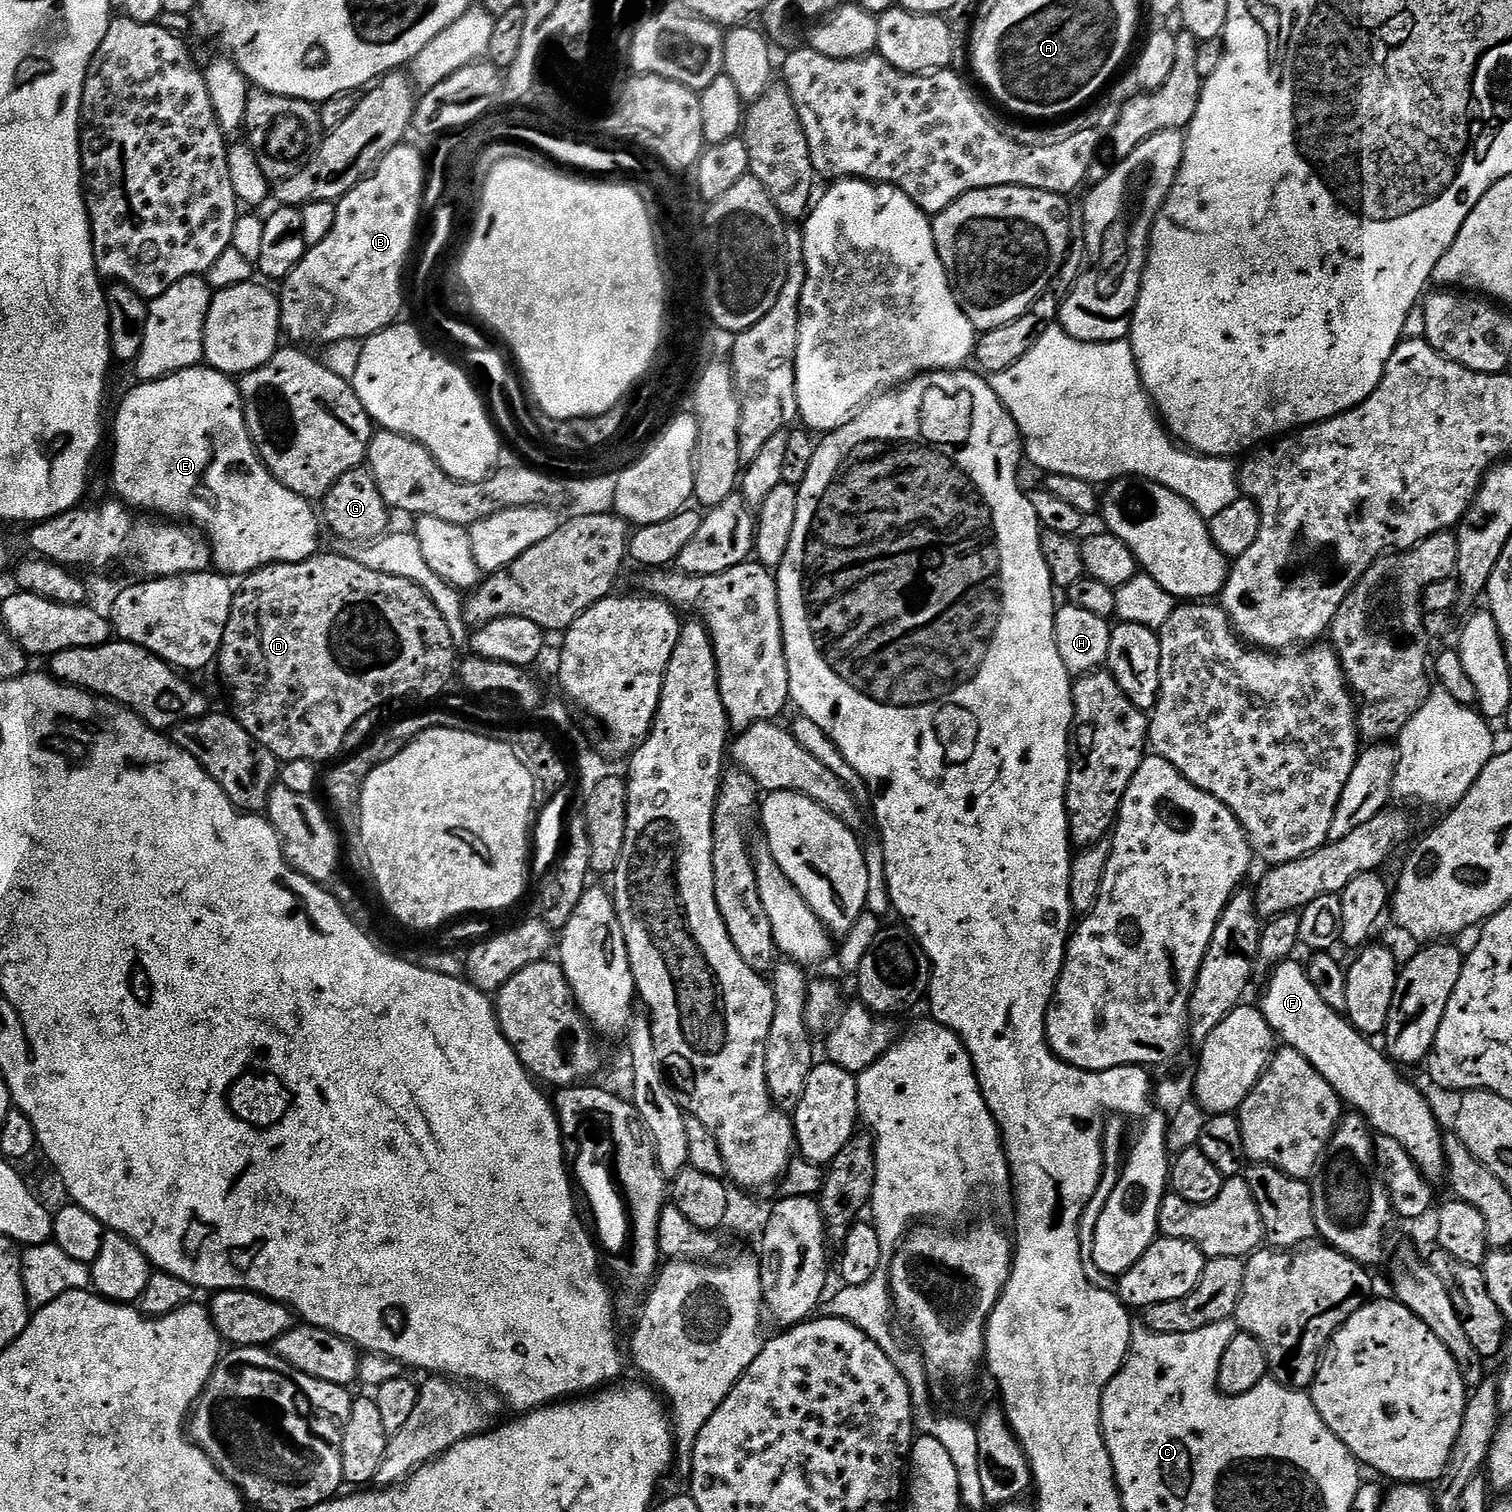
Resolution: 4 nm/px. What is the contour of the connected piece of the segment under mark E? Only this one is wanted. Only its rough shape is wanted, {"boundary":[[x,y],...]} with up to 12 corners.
{"boundary":[[197,366],[116,412],[112,484],[183,518],[215,571],[317,555],[237,381]]}

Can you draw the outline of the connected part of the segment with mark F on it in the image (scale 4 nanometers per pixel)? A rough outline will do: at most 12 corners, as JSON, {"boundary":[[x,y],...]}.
{"boundary":[[1289,958],[1266,1022],[1373,1133],[1446,1176],[1427,1098]]}

